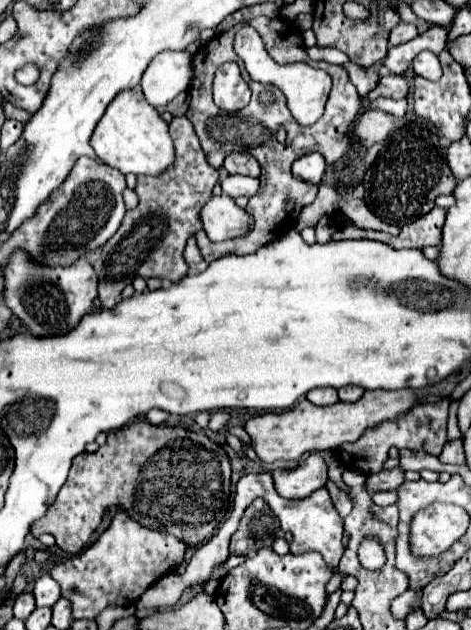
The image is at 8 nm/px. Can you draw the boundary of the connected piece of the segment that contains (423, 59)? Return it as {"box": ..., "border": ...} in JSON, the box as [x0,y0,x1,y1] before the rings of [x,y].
{"box":[414,51,442,81],"border":[[[422,51],[414,59],[414,73],[424,77],[424,79],[438,81],[442,77],[442,65],[440,65],[440,61],[438,61],[438,57],[434,53]]]}

